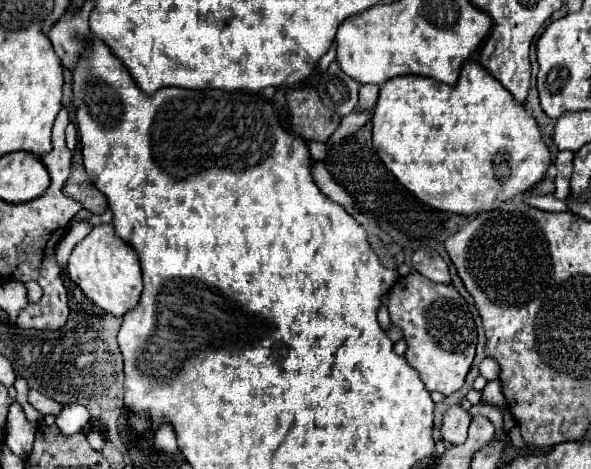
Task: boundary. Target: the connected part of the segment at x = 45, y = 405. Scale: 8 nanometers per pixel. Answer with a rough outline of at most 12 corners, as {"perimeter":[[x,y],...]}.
{"perimeter":[[37,390],[29,392],[31,402],[41,414],[61,412],[59,402]]}

